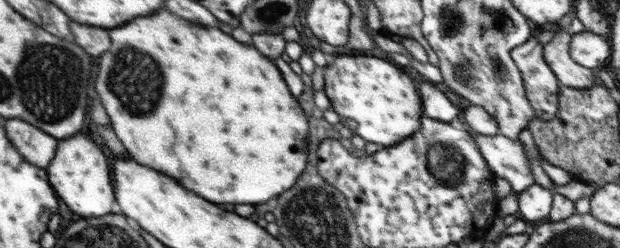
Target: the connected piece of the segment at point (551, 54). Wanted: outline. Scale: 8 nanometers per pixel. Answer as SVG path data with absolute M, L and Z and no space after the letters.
M564 31L556 32L556 35L546 42L544 58L549 68L554 72L560 86L570 88L588 88L597 84L596 73L589 68L579 65L569 56L569 43L572 36Z

